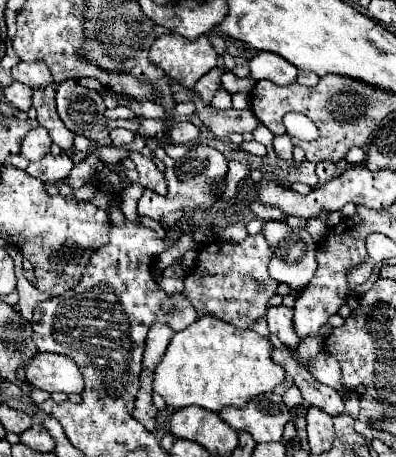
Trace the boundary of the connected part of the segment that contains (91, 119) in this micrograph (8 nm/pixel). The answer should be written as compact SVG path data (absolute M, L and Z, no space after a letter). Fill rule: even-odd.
M68 79L58 83L55 100L60 119L72 133L98 141L100 145L110 143L104 117L106 107L96 91L78 85L74 79Z

